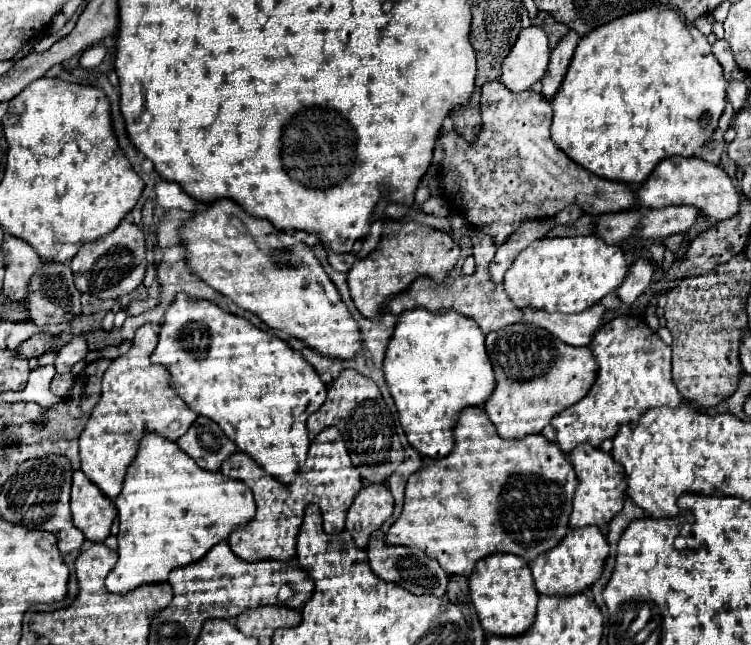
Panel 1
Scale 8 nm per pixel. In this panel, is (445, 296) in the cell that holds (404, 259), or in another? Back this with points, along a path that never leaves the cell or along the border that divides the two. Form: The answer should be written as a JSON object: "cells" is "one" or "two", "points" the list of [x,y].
{"cells":"two","points":[[399,292],[406,292],[407,288],[410,288],[419,276],[426,276],[428,279],[433,280],[434,283],[448,281]]}

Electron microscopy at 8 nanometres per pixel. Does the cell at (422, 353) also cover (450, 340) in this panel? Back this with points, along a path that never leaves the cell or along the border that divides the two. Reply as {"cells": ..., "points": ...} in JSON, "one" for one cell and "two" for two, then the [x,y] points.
{"cells":"one","points":[[450,343]]}

